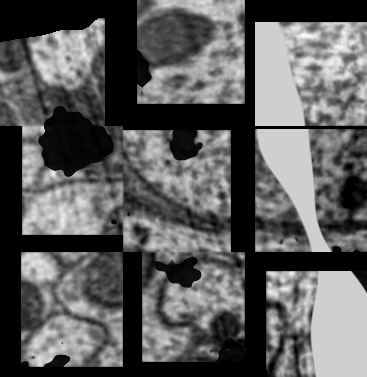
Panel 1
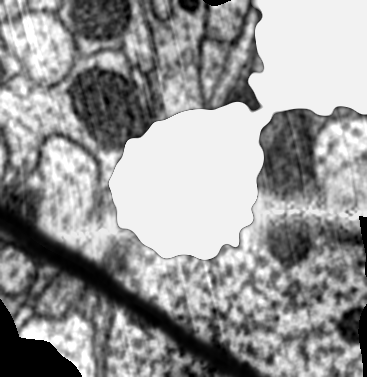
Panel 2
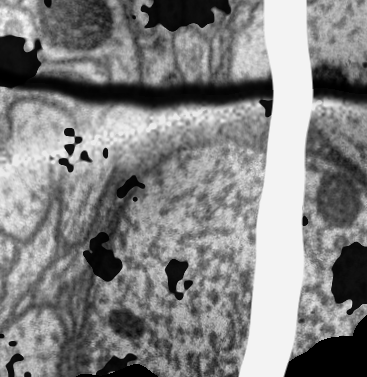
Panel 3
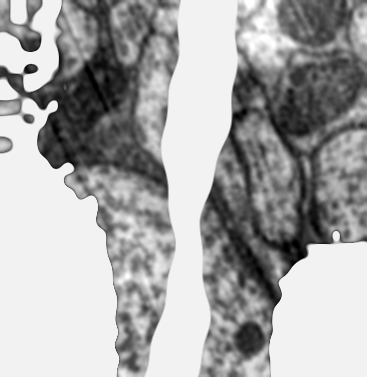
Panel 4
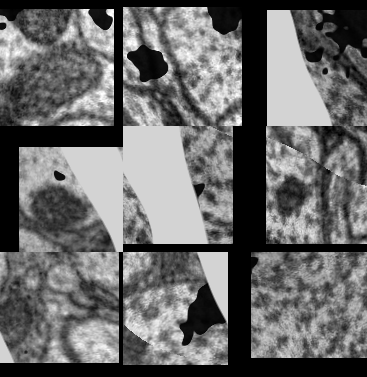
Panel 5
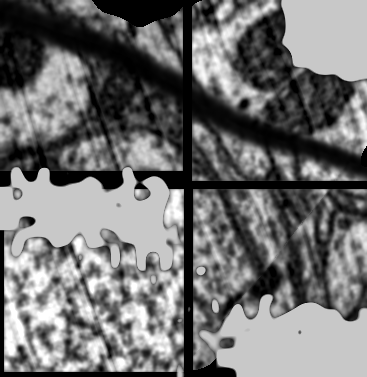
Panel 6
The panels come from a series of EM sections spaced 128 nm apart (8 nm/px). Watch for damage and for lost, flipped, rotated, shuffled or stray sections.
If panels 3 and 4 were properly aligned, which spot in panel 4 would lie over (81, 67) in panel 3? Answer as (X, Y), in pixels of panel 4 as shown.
(301, 53)

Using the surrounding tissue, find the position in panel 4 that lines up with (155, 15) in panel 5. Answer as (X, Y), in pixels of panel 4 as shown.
(311, 150)

